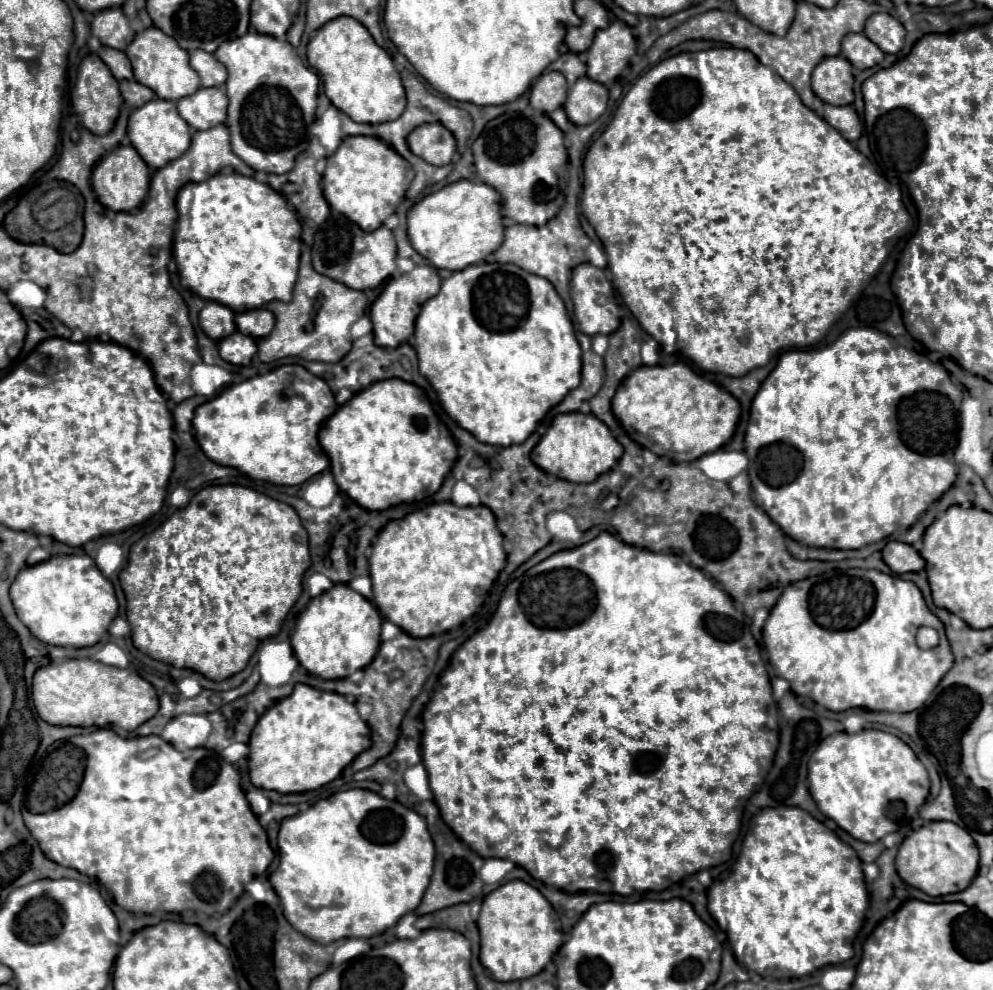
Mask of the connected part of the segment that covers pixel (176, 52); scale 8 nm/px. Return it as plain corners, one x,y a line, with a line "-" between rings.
150,27
134,37
134,41
128,45
126,55
130,57
132,69
134,69
134,79
150,89
160,99
168,101
178,101
186,95
192,95
200,87
200,77
198,73
188,65
188,53
166,33
162,33
158,27

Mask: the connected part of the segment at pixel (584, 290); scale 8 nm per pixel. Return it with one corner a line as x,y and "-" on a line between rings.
582,263
572,273
570,297
574,301
574,315
580,323
582,333
586,335
610,335
620,327
620,321
612,315
615,302
598,305
596,301
608,301
614,295
610,281
604,275
604,269
594,267
592,263

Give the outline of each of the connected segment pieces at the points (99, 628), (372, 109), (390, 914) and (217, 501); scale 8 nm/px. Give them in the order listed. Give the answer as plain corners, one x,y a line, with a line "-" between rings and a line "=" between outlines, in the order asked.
58,555
24,567
10,587
10,599
14,601
18,619
34,637
60,647
96,645
118,615
114,587
88,555
=
336,17
334,21
328,21
322,25
322,29
316,31
316,35
308,43
308,63
322,75
326,97
332,101
334,107
344,111
348,117
352,117
358,123
386,123
394,121
402,115
406,107
404,87
400,81
400,73
396,71
390,55
374,43
368,29
352,19
352,17
=
368,789
340,791
340,793
336,793
336,795
328,797
328,799
320,799
318,803
314,803
312,807
308,807
306,811
302,811
298,815
286,817
282,821
282,825
280,825
280,831
278,831
278,849
280,849
280,865
270,875
270,883
272,883
274,891
280,897
284,917
288,919
288,923
296,931
300,931
308,939
312,939
316,943
322,943
322,945
328,945
332,941
346,939
346,937
368,939
368,937
374,937
374,935
382,933
388,927
394,927
402,915
412,913
420,905
422,895
424,895
424,891
426,891
426,887
430,883
432,865
434,865
434,843
432,843
432,837
430,837
430,833
426,829
426,819
422,815
418,815
416,811
400,805
398,801
388,801
382,795
378,795
374,791
368,791
=
240,485
206,487
206,489
198,491
186,507
178,509
158,529
144,535
140,541
136,541
130,547
128,565
120,571
120,585
122,585
124,595
126,595
126,617
128,617
128,623
132,627
134,647
140,649
142,653
150,655
152,659
164,661
164,663
174,665
174,667
192,669
192,671
196,671
196,673
200,673
212,681
224,681
224,679
240,673
248,665
248,661
254,655
260,641
274,637
280,631
284,617
288,615
290,607
296,603
296,599
302,591
302,579
304,579
304,573
310,569
310,565
312,565
312,561
310,561
310,553
308,553
308,535
306,535
306,529
302,527
298,513
290,505
276,501
276,499
272,499
260,491
240,487

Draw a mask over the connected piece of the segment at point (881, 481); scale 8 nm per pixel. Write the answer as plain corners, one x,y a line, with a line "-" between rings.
870,327
848,329
830,347
824,347
820,351
814,349
786,351
780,355
778,365
766,377
760,391
756,393
750,409
748,427
746,427
744,453
750,461
748,475
752,481
752,489
756,493
756,501
770,515
770,519
780,525
780,529
788,537
800,543
808,543
810,547
860,549
862,545
882,541
900,529
908,529
956,481
954,449
956,449
956,419
958,419
960,403
962,403
962,393
950,381
948,371
940,363
932,363
916,351
908,351
906,347
898,345
894,337
886,333
878,333
876,329

